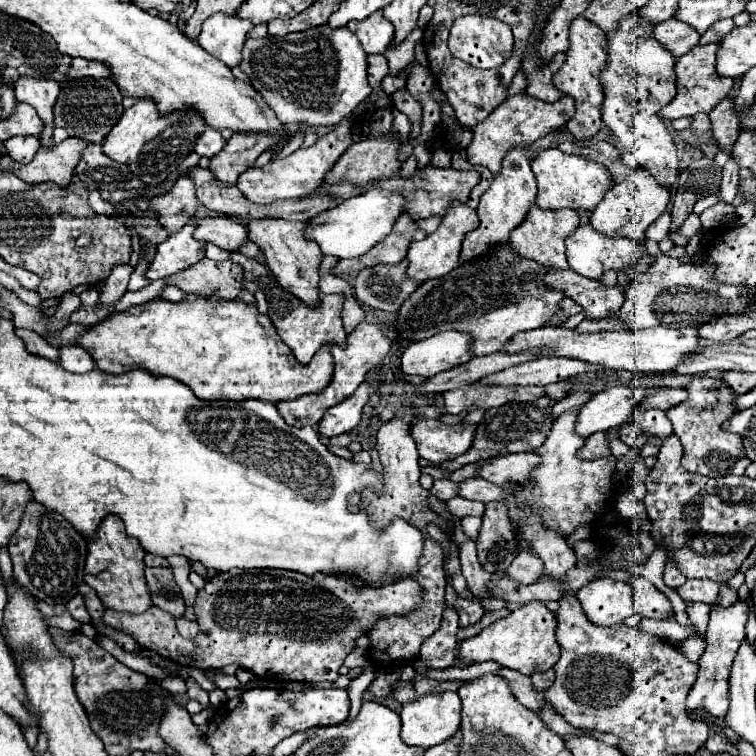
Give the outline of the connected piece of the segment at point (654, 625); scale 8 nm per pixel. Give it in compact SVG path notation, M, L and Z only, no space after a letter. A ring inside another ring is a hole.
M644 617L640 621L640 627L644 631L652 631L654 635L660 635L662 639L668 639L674 645L678 645L680 641L684 641L684 639L688 639L688 637L692 637L696 633L696 627L694 625L680 625L676 619L654 621L654 619Z

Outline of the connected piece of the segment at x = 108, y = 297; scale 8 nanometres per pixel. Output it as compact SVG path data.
M120 263L116 267L112 267L110 271L110 277L106 279L104 287L102 287L102 297L100 297L100 305L106 305L106 303L116 303L124 293L126 293L126 287L128 287L128 279L132 275L134 267L128 265L128 263Z

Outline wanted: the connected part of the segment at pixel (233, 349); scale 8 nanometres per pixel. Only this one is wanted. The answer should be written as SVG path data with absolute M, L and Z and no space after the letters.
M188 293L182 301L172 303L166 299L152 299L148 303L128 307L122 313L110 313L104 321L90 325L76 345L86 349L96 367L104 373L114 373L114 367L134 365L154 375L170 375L188 385L198 399L204 401L290 401L300 395L324 389L332 379L332 355L328 347L322 347L308 365L296 363L296 357L288 345L280 339L274 325L266 315L258 313L258 307L242 301L218 301L216 297L202 297Z

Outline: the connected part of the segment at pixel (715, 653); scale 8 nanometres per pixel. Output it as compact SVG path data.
M736 601L734 605L722 609L716 603L712 605L712 615L706 631L706 651L700 657L698 665L698 679L692 685L692 691L686 699L686 711L692 715L698 715L698 709L704 709L708 717L712 719L724 719L728 715L728 671L732 667L732 659L736 655L736 647L740 647L742 639L746 637L746 621L748 621L748 605L746 601Z

